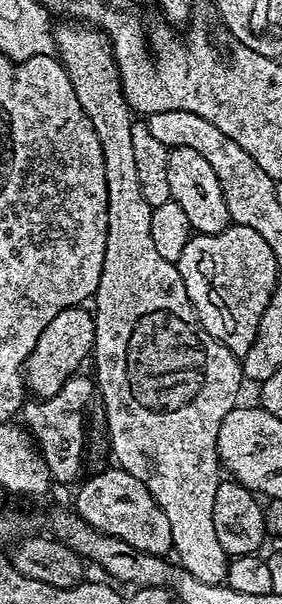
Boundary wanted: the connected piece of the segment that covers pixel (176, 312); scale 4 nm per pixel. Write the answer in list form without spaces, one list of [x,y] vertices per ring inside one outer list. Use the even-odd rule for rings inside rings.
[[[87,24],[67,25],[71,26],[56,25],[53,30],[57,57],[73,84],[73,92],[77,94],[85,116],[89,116],[93,124],[93,132],[97,132],[97,140],[101,140],[101,152],[105,156],[107,235],[105,264],[93,295],[96,328],[93,376],[98,393],[103,396],[111,450],[119,461],[116,462],[118,469],[129,472],[129,476],[137,476],[168,517],[173,554],[178,565],[193,572],[193,576],[205,584],[220,584],[227,576],[229,555],[221,548],[221,540],[217,540],[217,532],[213,529],[213,500],[221,481],[217,436],[221,432],[221,420],[225,420],[240,401],[239,389],[245,386],[243,367],[225,344],[205,332],[185,292],[178,265],[165,260],[165,256],[157,252],[157,244],[153,244],[153,207],[142,195],[133,157],[133,111],[123,95],[119,69],[107,35]]]

